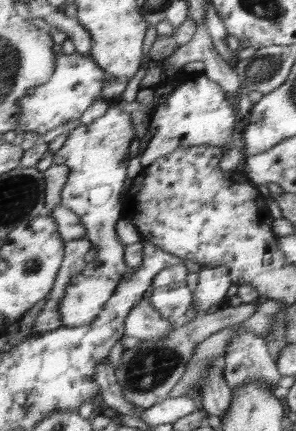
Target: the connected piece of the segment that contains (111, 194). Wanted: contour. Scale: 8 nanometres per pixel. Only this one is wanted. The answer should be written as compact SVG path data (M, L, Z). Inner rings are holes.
M109 101L108 111L89 125L75 129L65 147L54 156L53 164L67 165L71 169L71 178L63 191L63 205L82 216L89 230L88 239L94 247L101 249L100 255L68 285L68 295L60 307L64 326L78 327L94 322L117 293L130 268L126 263L127 247L120 241L116 225L126 211L122 197L132 163L132 143L136 139L138 131L134 127L134 115L122 111L120 101Z

